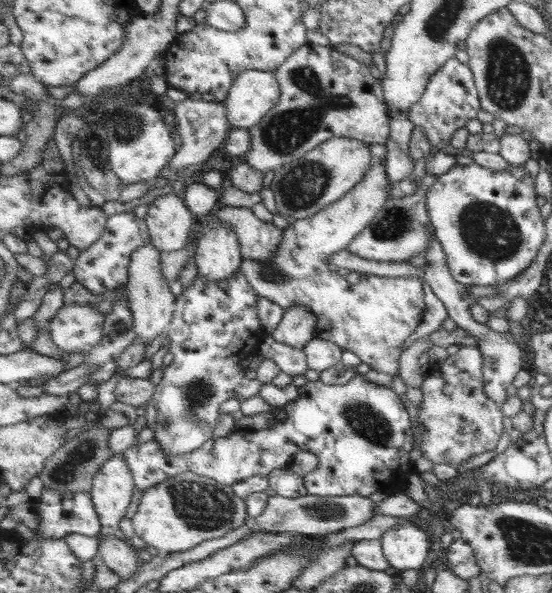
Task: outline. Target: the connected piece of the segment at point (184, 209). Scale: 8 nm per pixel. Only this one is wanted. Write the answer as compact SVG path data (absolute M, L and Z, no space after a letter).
M159 195L149 205L145 221L151 229L151 243L157 251L181 251L187 247L187 241L191 241L195 217L183 195Z

